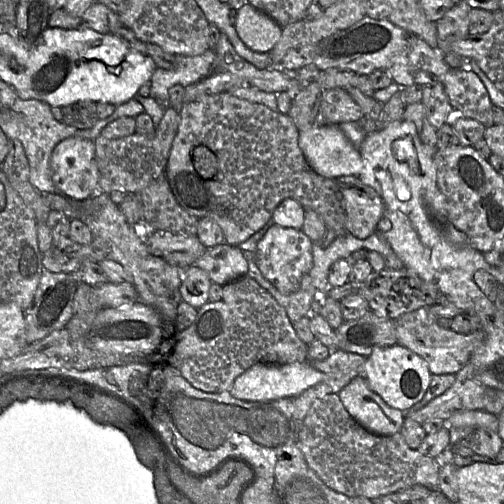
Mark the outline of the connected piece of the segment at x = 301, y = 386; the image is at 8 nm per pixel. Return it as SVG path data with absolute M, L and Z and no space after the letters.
M309 361L285 365L257 363L238 376L230 394L240 400L262 402L296 396L323 380L323 373L315 369Z

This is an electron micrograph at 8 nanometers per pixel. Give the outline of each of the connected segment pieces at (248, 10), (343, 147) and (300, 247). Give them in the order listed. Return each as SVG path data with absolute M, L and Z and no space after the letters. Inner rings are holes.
M249 2L236 10L235 27L244 44L251 50L266 53L279 41L282 27Z
M318 124L299 131L299 147L309 166L319 175L338 179L341 176L356 176L363 163L358 146L353 144L335 124Z
M272 224L259 240L255 257L258 268L265 279L272 283L282 294L296 292L303 277L313 265L313 242L302 229L287 228Z

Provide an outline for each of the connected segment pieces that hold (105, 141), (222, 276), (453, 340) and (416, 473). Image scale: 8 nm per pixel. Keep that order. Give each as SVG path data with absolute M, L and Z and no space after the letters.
M166 107L153 135L134 132L129 136L115 139L99 135L94 140L95 158L99 171L98 192L108 195L113 191L121 191L125 194L139 193L161 175L165 175L165 167L179 121L178 110Z
M228 243L207 249L193 265L206 271L212 283L222 286L246 277L248 271L243 251Z
M421 307L406 313L396 320L397 344L402 345L420 355L429 366L432 374L456 374L468 363L473 352L480 346L486 333L479 329L470 334L461 334L444 329L438 323L438 318L429 307Z
M328 394L313 403L298 441L307 465L329 488L347 496L375 499L414 485L439 490L439 458L410 448L401 432L382 436L368 431L349 414L338 394Z

